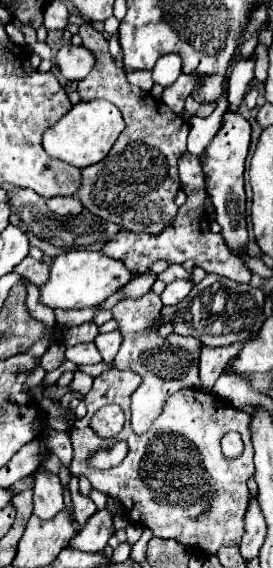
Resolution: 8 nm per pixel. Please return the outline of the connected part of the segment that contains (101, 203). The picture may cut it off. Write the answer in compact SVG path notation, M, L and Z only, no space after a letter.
M83 25L79 29L79 35L83 39L83 47L87 47L97 59L93 71L79 81L77 93L81 95L81 101L111 101L119 107L127 127L103 161L81 171L77 197L91 213L101 219L115 221L127 231L145 231L153 235L161 233L161 229L171 225L177 213L175 195L181 189L177 161L179 155L183 157L183 153L187 151L189 123L181 115L175 115L159 99L127 81L125 69L117 67L117 61L111 57L105 37L97 29L93 29L91 25Z

